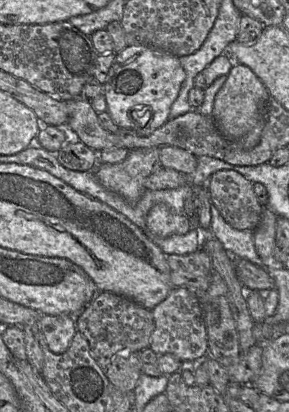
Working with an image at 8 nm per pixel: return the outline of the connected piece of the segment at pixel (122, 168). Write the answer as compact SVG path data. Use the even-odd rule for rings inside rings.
M149 147L130 150L123 161L115 164L98 163L93 171L106 189L135 204L146 190L145 179L160 167L159 147Z

